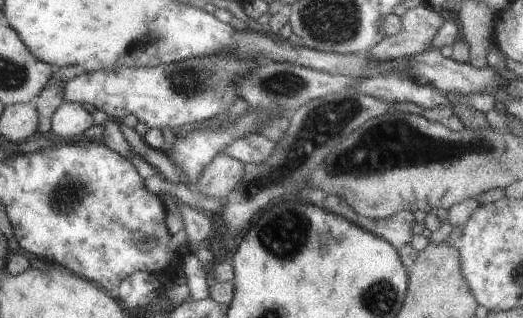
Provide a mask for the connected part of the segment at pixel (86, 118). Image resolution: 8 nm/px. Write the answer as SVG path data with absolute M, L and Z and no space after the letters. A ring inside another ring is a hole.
M65 102L53 113L51 133L63 140L72 141L73 137L83 134L93 125L93 117L83 105Z

